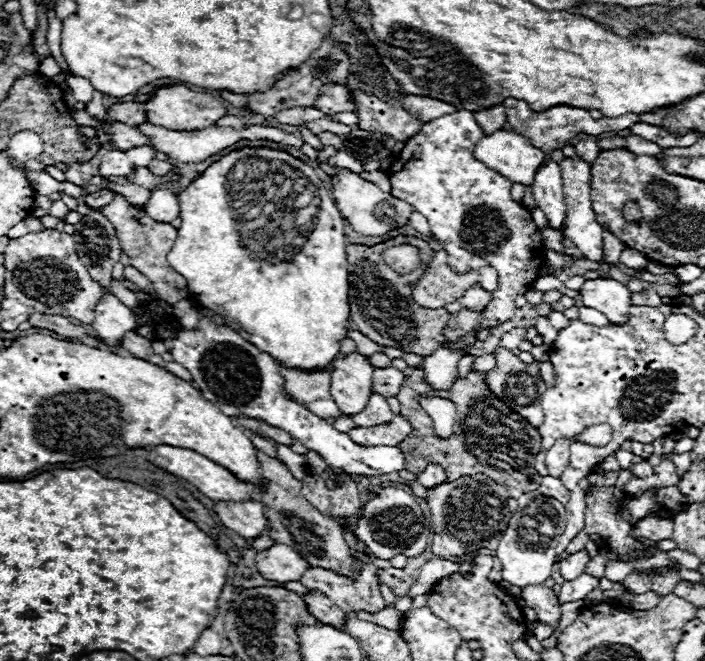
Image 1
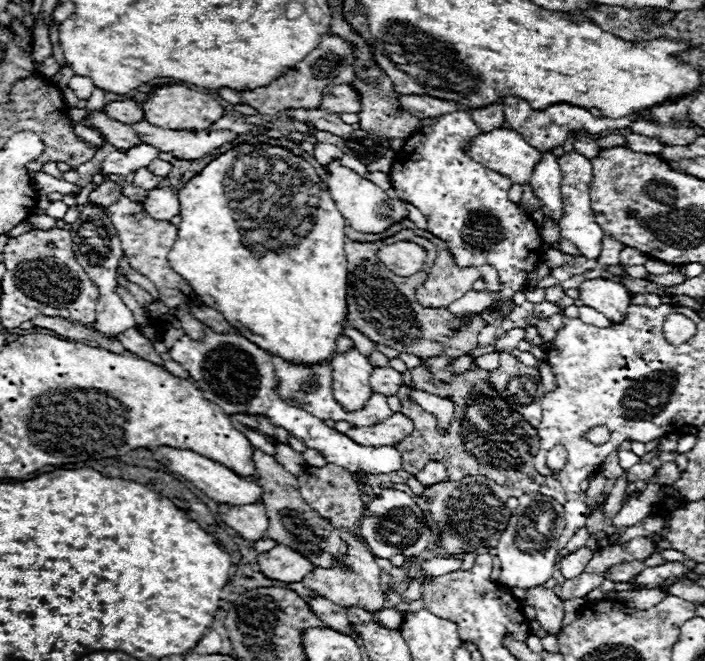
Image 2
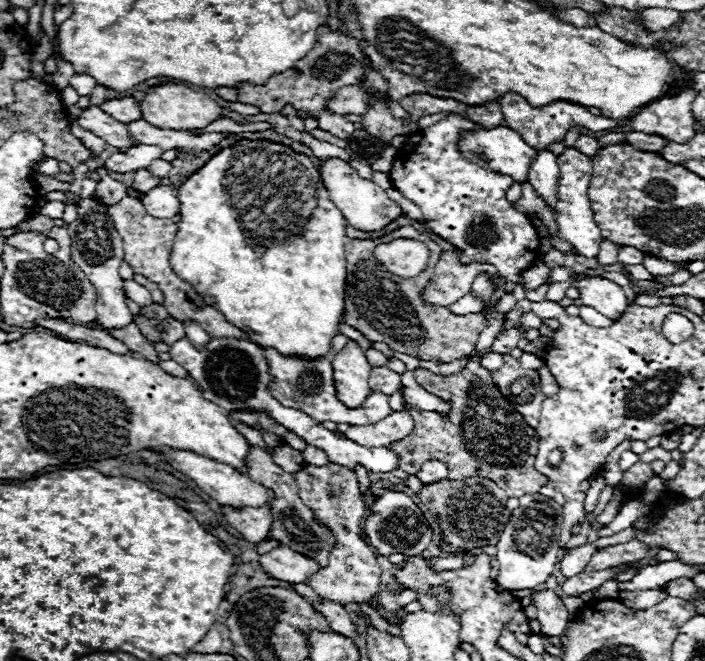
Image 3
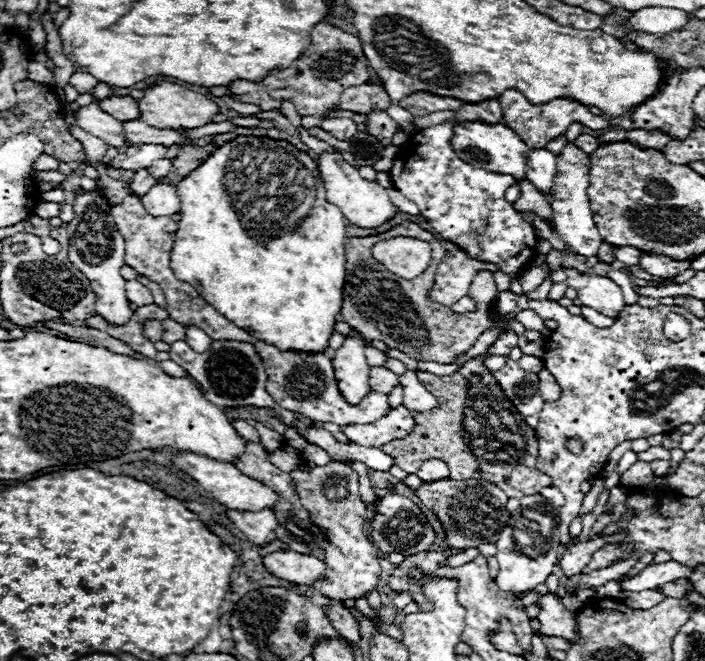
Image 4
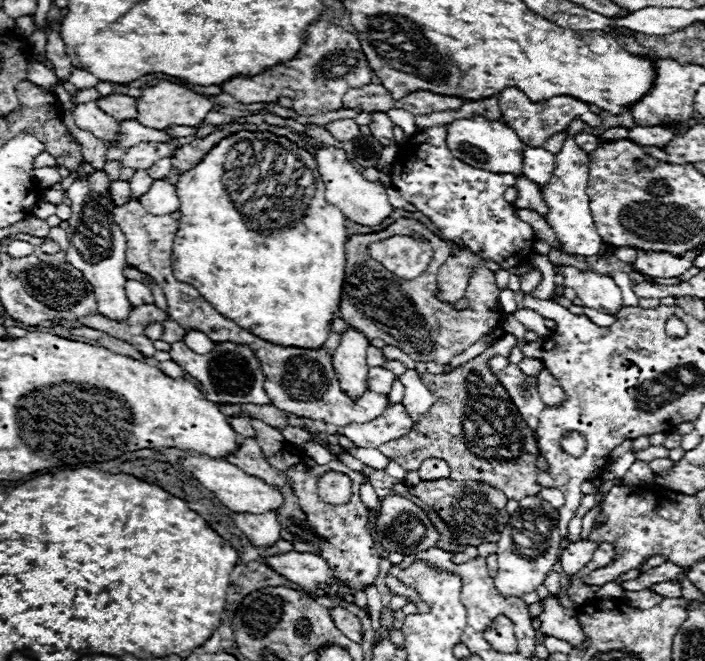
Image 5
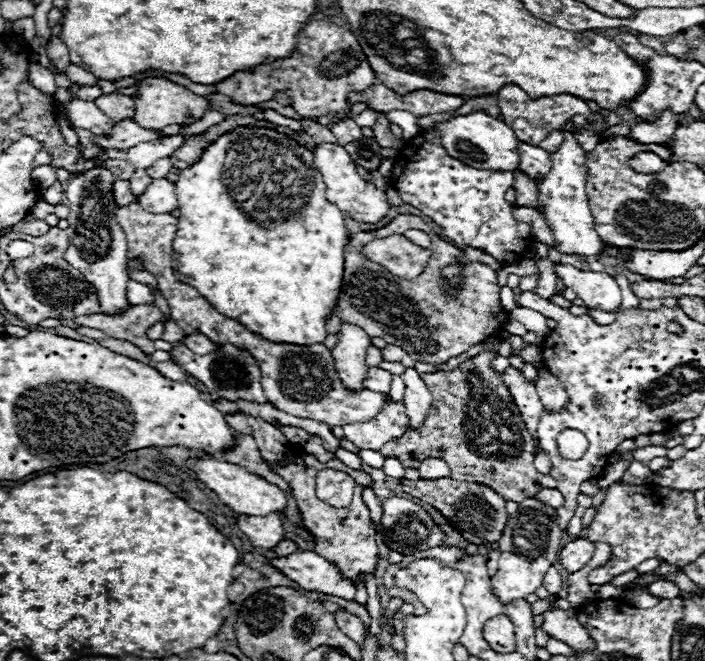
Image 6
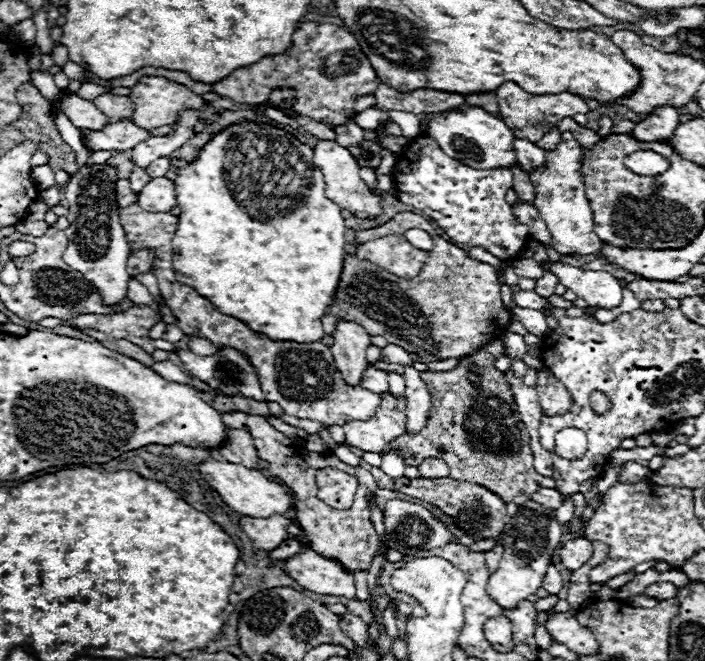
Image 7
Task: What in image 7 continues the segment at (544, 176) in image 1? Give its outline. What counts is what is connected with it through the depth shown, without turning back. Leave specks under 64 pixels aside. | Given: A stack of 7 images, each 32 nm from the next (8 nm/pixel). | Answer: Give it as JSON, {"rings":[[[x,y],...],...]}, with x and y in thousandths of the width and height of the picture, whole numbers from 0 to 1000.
{"rings":[[[732,209],[732,215],[729,215],[729,230],[732,230],[732,236],[735,236],[738,254],[746,257],[746,260],[772,251],[772,245],[774,245],[774,230],[772,230],[769,224],[763,224],[760,218],[749,215],[749,212]]]}

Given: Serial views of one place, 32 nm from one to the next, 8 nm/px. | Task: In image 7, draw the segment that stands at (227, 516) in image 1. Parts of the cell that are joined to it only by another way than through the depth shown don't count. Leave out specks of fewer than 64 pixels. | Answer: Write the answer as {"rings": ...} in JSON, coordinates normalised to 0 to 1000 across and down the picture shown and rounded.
{"rings":[[[343,781],[340,784],[340,799],[357,817],[357,826],[369,832],[394,829],[409,814],[406,796],[409,796],[409,784],[403,781],[380,781],[380,784]]]}

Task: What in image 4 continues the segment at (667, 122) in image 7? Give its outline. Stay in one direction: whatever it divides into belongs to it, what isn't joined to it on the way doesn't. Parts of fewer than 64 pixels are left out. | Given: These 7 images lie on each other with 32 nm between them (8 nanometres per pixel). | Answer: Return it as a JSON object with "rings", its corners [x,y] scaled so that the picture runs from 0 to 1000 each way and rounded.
{"rings":[[[894,197],[888,212],[894,218],[902,218],[905,224],[930,224],[930,227],[939,227],[948,215],[950,215],[950,206],[939,203],[939,200],[916,200],[916,197]]]}

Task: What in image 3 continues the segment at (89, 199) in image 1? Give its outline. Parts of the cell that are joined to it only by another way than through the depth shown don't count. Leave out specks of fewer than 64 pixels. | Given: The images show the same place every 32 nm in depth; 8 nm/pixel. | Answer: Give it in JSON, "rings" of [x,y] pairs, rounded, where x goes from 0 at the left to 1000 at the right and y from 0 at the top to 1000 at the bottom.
{"rings":[[[148,263],[145,272],[139,275],[139,281],[136,281],[136,287],[133,287],[130,297],[139,300],[145,309],[159,312],[159,309],[170,306],[170,300],[179,297],[179,281],[173,275],[159,272],[153,263]]]}

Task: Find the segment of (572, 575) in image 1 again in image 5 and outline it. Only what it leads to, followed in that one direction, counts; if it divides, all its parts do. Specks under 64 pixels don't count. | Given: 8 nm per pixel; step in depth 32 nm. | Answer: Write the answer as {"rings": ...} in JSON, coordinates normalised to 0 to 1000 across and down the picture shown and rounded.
{"rings":[[[820,817],[820,820],[809,820],[797,838],[794,838],[794,853],[797,862],[811,871],[817,865],[823,865],[840,844],[840,835],[848,829],[848,820],[837,820],[837,817]]]}

